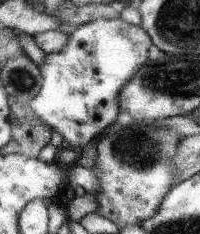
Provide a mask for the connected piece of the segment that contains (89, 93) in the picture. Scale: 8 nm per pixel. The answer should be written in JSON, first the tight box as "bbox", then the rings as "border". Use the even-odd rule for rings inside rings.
{"bbox":[32,18,151,152],"border":[[[120,18],[97,19],[96,21],[91,21],[90,23],[78,26],[77,30],[74,30],[70,34],[69,42],[63,49],[63,52],[49,53],[45,58],[45,64],[39,66],[43,73],[44,81],[42,91],[34,98],[32,108],[34,109],[34,113],[36,114],[40,125],[45,127],[47,130],[56,130],[62,136],[63,140],[69,142],[70,146],[77,149],[79,152],[81,152],[81,149],[85,147],[88,148],[89,142],[91,142],[93,138],[97,138],[103,130],[106,130],[107,127],[111,126],[112,122],[115,122],[115,118],[119,113],[118,100],[121,99],[119,98],[119,96],[121,96],[121,88],[129,83],[129,80],[131,80],[131,78],[133,78],[133,76],[135,76],[138,72],[138,68],[141,67],[141,64],[147,60],[147,50],[149,50],[149,46],[151,46],[151,40],[149,40],[149,37],[150,35],[141,24],[133,25]]]}

